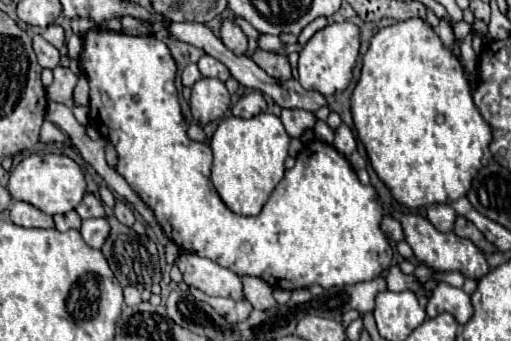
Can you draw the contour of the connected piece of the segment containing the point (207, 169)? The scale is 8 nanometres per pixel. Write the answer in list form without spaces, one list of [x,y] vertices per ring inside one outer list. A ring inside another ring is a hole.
[[[89,29],[83,37],[83,51],[81,51],[81,57],[79,57],[79,65],[81,65],[81,71],[89,77],[89,85],[91,85],[91,101],[89,101],[89,125],[95,127],[107,141],[113,143],[115,151],[117,151],[117,173],[141,195],[141,199],[153,209],[159,225],[163,227],[165,235],[183,251],[195,251],[199,257],[207,257],[215,263],[219,263],[221,267],[227,267],[231,269],[233,273],[237,275],[253,275],[253,277],[259,277],[263,281],[267,281],[271,287],[279,287],[279,289],[287,289],[287,291],[293,291],[293,289],[301,289],[301,287],[309,287],[313,283],[321,285],[323,289],[331,289],[333,285],[355,285],[355,283],[361,283],[361,281],[371,281],[375,277],[379,277],[383,273],[383,269],[387,269],[391,265],[391,245],[387,241],[387,237],[383,235],[383,231],[379,229],[379,223],[383,219],[383,207],[379,203],[379,197],[377,197],[377,191],[371,187],[371,185],[363,185],[355,171],[351,169],[351,165],[347,163],[347,159],[337,153],[337,149],[333,149],[333,145],[329,143],[323,143],[319,139],[313,139],[311,143],[307,143],[303,147],[303,151],[297,155],[297,163],[293,169],[287,169],[285,171],[285,177],[281,179],[281,183],[275,187],[275,191],[271,193],[269,201],[265,203],[265,207],[261,209],[259,215],[255,217],[241,217],[241,215],[235,215],[231,209],[227,209],[227,205],[221,201],[221,197],[217,195],[209,175],[211,175],[211,149],[207,143],[197,143],[197,141],[191,141],[187,137],[187,123],[181,115],[181,107],[179,107],[179,97],[177,97],[177,89],[175,89],[175,75],[177,75],[177,63],[169,51],[169,47],[155,39],[153,35],[127,35],[127,33],[105,33],[105,29]]]

